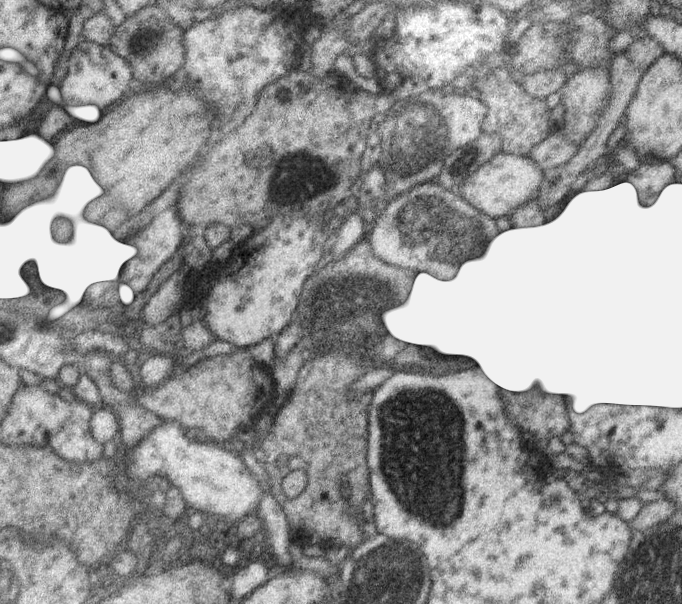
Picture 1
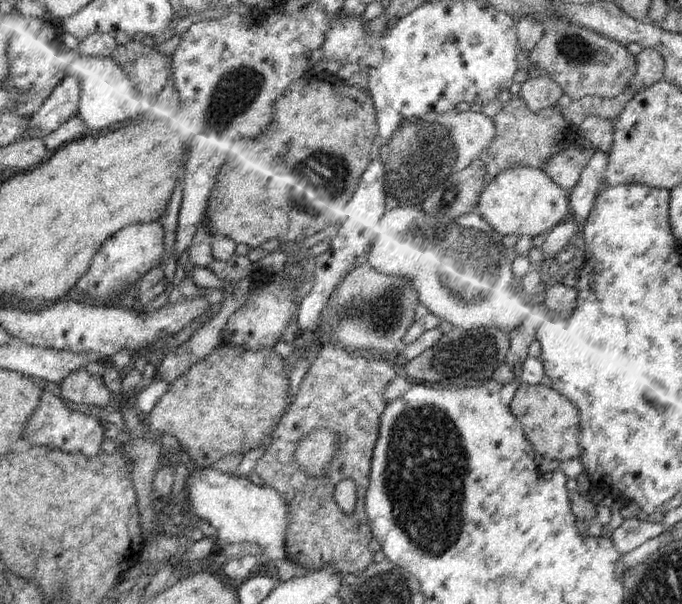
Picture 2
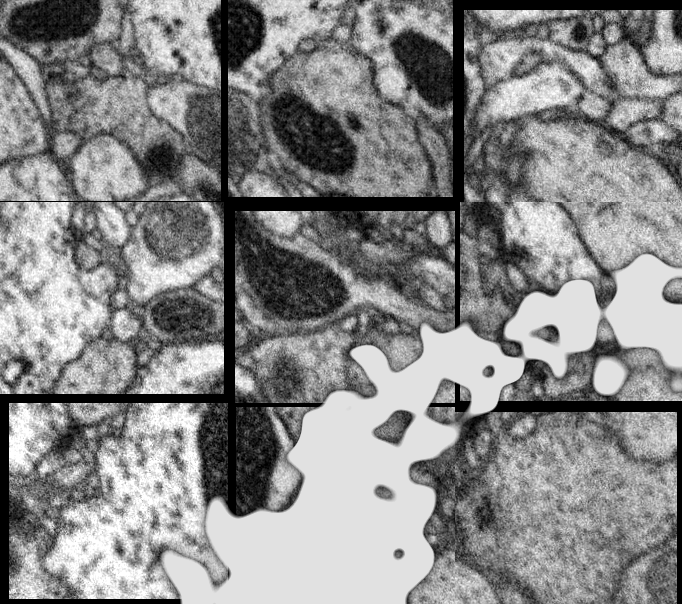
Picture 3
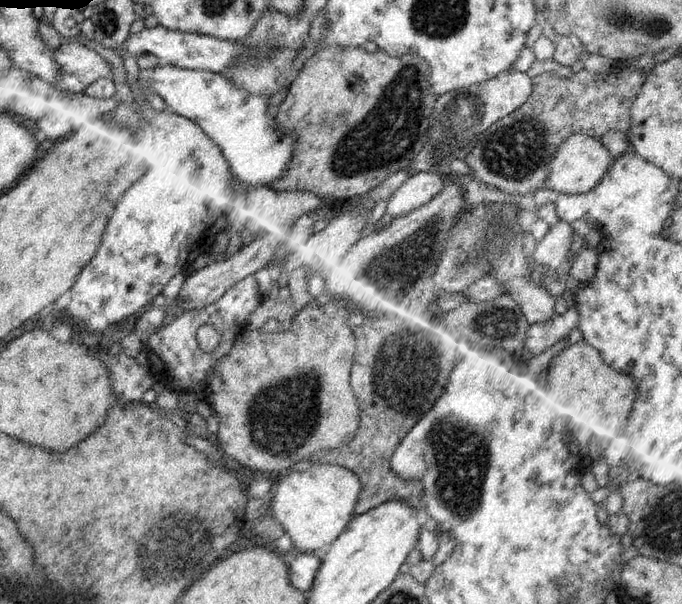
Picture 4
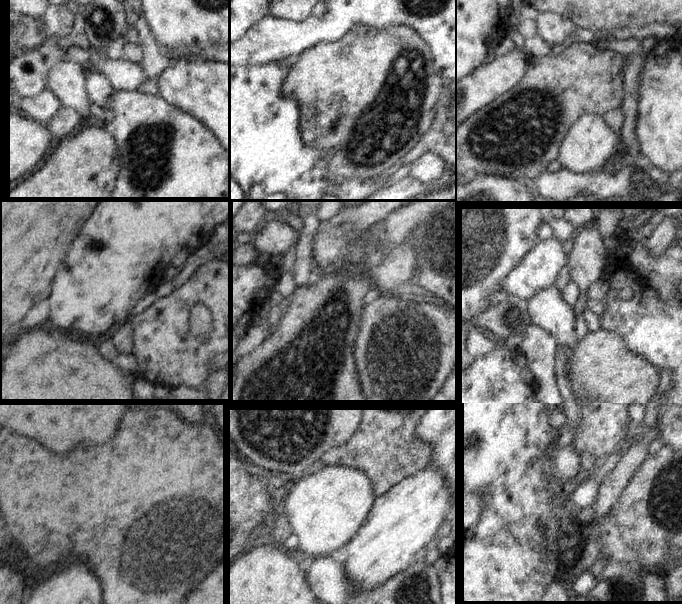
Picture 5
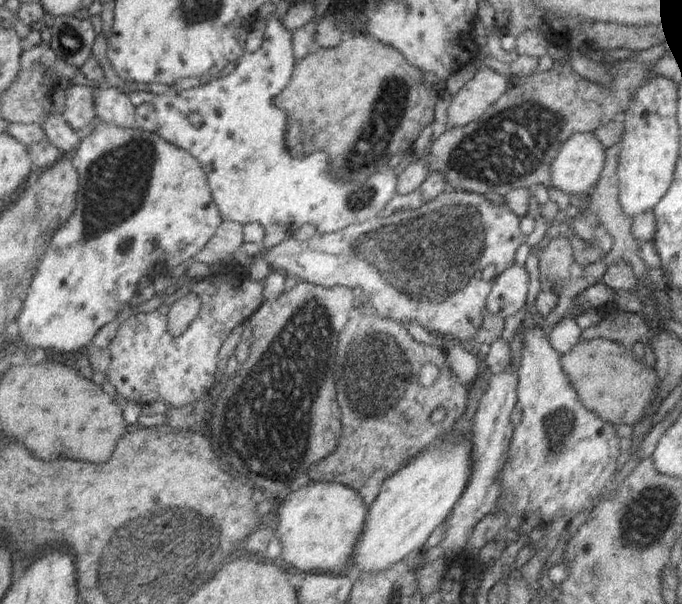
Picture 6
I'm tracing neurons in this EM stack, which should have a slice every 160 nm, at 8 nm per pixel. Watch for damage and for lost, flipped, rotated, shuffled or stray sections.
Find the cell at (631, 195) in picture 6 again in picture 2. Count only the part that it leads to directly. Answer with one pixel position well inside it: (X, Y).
(657, 138)

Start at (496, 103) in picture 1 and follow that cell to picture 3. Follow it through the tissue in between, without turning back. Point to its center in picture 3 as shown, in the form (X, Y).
(118, 107)

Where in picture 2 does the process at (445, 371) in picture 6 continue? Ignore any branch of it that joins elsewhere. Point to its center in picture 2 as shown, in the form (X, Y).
(340, 392)

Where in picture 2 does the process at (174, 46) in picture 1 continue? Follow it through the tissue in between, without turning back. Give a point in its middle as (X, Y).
(149, 70)

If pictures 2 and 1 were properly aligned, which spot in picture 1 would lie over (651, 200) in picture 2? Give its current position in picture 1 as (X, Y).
(654, 181)

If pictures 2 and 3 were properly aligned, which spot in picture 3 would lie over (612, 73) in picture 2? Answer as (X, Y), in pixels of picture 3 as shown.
(37, 40)

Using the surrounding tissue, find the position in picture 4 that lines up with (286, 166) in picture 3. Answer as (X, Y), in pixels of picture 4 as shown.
(389, 169)

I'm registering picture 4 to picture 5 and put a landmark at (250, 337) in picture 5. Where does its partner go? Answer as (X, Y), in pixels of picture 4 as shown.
(254, 345)

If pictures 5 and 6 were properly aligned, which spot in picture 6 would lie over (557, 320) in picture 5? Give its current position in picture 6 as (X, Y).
(527, 335)

